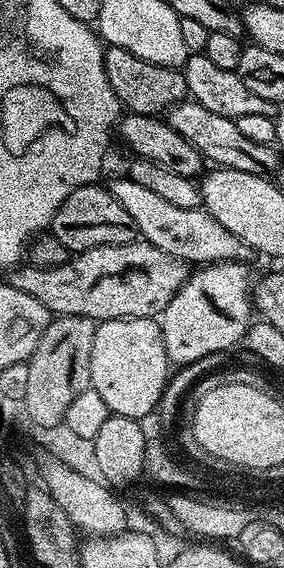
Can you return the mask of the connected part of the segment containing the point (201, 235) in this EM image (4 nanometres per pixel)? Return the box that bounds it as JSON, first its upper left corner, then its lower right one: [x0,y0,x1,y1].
[110,178,254,266]

